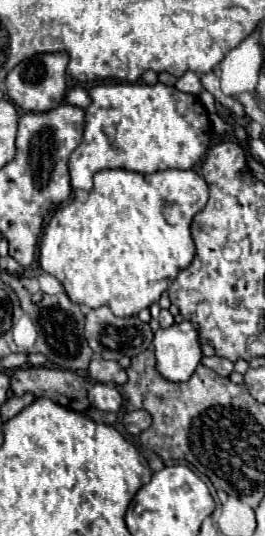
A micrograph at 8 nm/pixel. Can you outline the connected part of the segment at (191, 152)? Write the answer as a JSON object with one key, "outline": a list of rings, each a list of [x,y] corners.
{"outline":[[[101,83],[89,89],[91,105],[85,109],[85,131],[81,145],[69,157],[71,187],[89,191],[91,179],[103,169],[127,169],[143,175],[163,171],[163,169],[191,169],[209,149],[211,143],[211,121],[201,105],[199,97],[181,93],[175,87],[163,83],[143,85],[143,83]]]}

